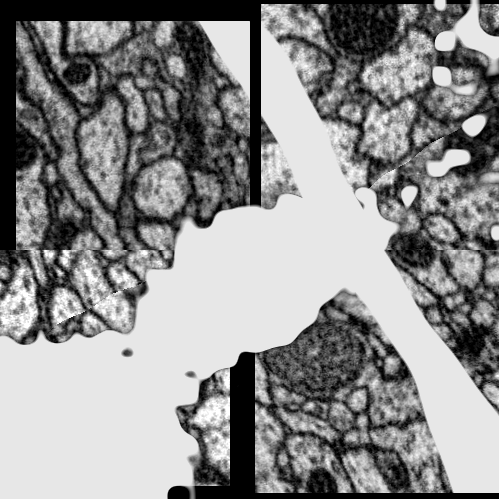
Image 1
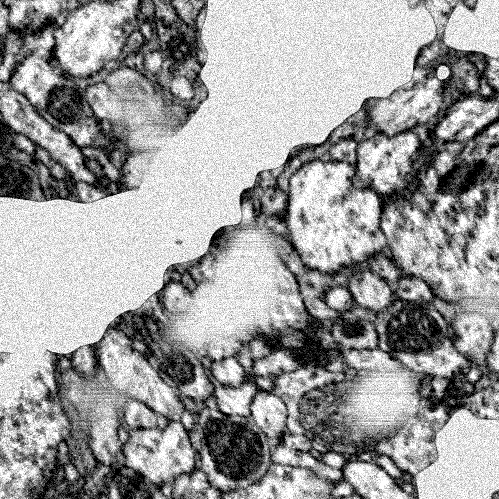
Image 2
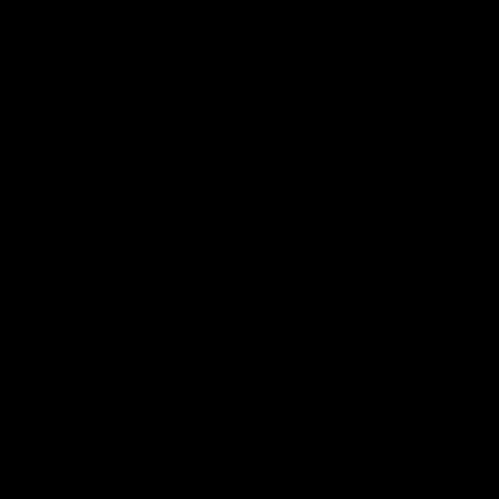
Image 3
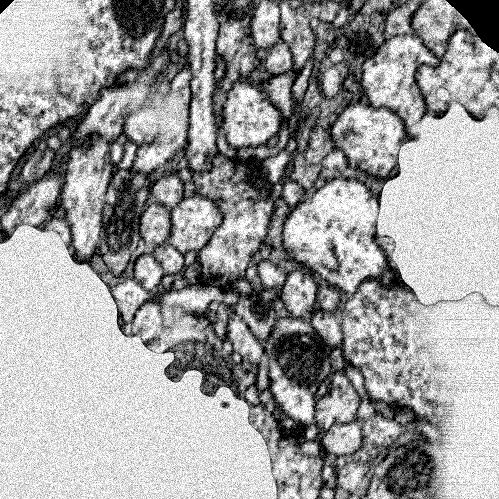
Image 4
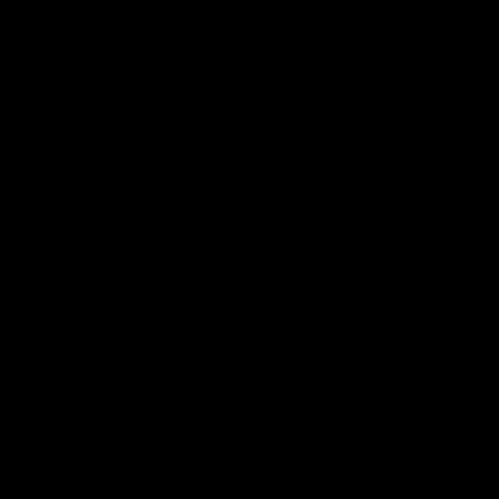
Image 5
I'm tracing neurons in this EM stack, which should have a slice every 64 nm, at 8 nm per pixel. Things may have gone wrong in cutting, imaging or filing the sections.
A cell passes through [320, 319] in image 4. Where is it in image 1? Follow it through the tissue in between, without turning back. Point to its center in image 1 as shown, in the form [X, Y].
[439, 226]

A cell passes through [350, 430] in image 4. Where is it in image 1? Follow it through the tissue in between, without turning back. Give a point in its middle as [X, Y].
[498, 267]

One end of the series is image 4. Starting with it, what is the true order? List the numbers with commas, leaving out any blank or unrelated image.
4, 2, 1

